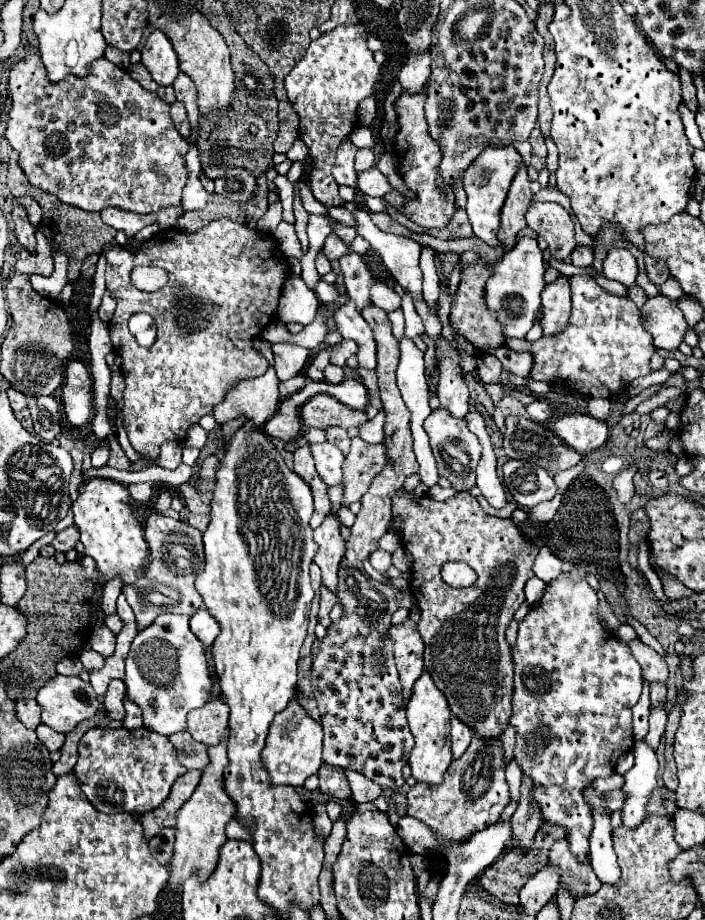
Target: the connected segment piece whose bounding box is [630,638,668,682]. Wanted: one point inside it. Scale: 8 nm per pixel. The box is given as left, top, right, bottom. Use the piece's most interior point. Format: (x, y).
(654, 667)

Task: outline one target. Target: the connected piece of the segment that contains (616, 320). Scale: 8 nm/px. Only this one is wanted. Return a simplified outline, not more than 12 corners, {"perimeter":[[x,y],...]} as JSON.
{"perimeter":[[572,276],[560,336],[506,340],[530,376],[610,398],[656,352],[626,296]]}

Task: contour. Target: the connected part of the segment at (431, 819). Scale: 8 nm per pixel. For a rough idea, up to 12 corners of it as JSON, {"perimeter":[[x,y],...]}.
{"perimeter":[[476,740],[408,816],[440,844],[496,824],[510,802],[500,740]]}

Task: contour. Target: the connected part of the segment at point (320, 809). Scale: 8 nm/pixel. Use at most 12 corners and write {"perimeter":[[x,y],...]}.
{"perimeter":[[326,804],[314,808],[314,826],[318,834],[328,836],[332,822]]}

